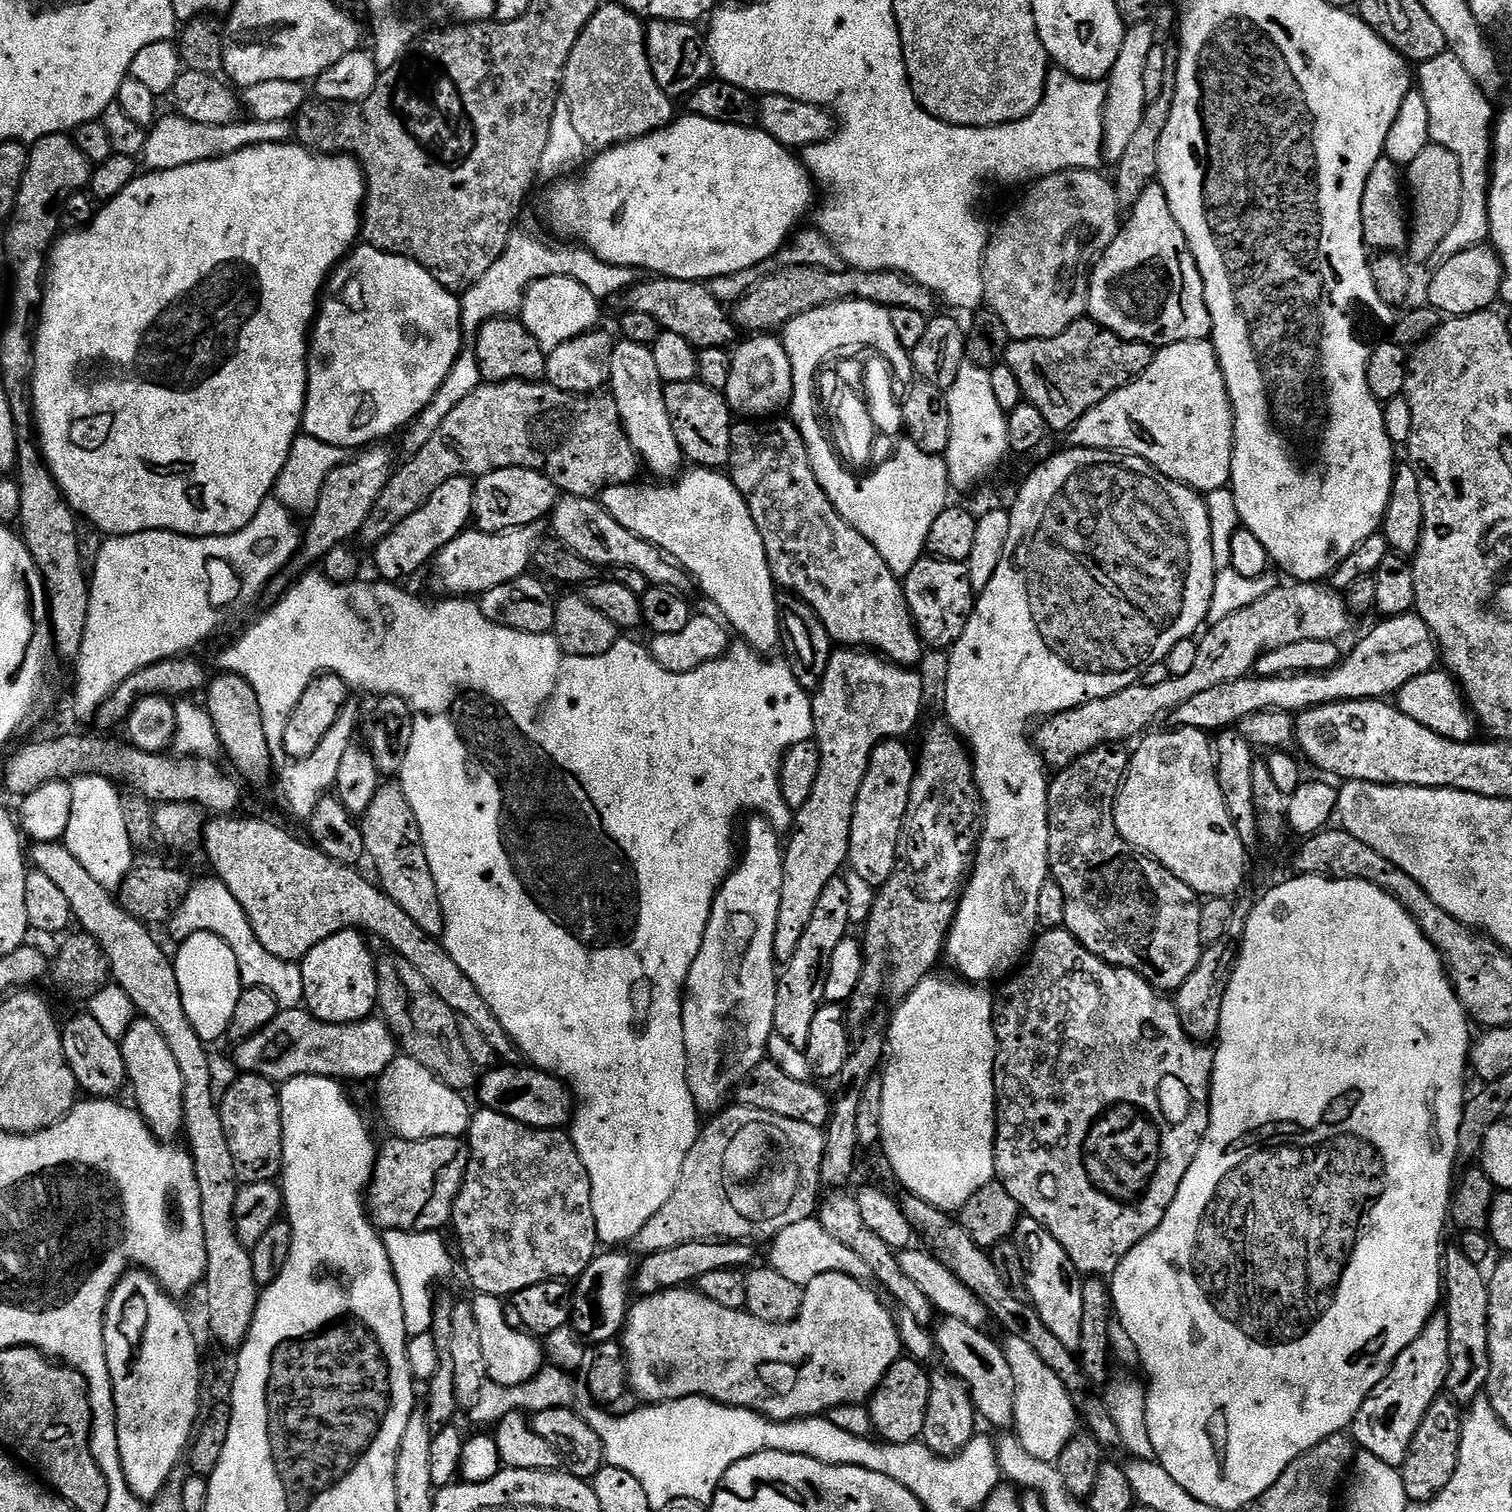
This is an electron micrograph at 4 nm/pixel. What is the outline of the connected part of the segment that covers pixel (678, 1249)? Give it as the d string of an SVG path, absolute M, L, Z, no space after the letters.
M699 1240L686 1242L686 1246L673 1246L671 1250L658 1250L658 1254L643 1257L640 1262L642 1264L635 1265L631 1291L637 1297L643 1298L662 1294L666 1290L695 1285L702 1274L710 1274L713 1270L747 1269L753 1263L752 1248L751 1243L739 1240Z

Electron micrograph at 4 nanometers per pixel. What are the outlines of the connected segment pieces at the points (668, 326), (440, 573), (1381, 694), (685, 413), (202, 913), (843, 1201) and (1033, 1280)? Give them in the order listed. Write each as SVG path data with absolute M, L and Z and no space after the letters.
M648 278L648 281L637 283L635 287L627 293L626 299L629 300L631 311L650 314L659 322L661 329L674 334L682 334L686 342L690 342L697 350L701 348L728 348L737 343L738 329L736 321L730 315L729 309L710 294L707 283L695 280L670 280L667 278Z
M540 524L511 528L505 532L465 530L434 559L436 576L440 579L441 586L448 591L445 593L456 598L476 598L494 590L494 586L502 586L502 582L510 582L525 575L533 567L536 547L542 539L540 530L542 530Z
M1415 614L1406 616L1390 616L1379 621L1377 628L1372 628L1365 634L1364 640L1356 644L1352 653L1345 655L1339 664L1335 664L1325 672L1298 672L1290 676L1265 676L1263 678L1245 678L1234 682L1222 682L1222 686L1214 686L1202 694L1194 694L1190 702L1182 702L1170 713L1171 723L1177 728L1193 728L1199 732L1209 734L1219 733L1221 730L1231 729L1239 725L1242 718L1246 718L1255 712L1286 712L1299 714L1308 708L1333 704L1343 700L1378 700L1391 697L1399 692L1410 678L1418 674L1426 674L1433 671L1438 664L1438 649L1436 640L1431 630L1422 622L1422 618Z
M699 378L690 382L674 382L664 386L666 410L674 426L674 438L684 452L685 461L697 468L727 469L732 453L734 413L724 392L706 386Z
M219 878L211 879L200 881L197 879L186 902L177 910L174 925L176 924L179 939L186 940L200 931L217 935L228 943L230 950L234 952L244 988L261 988L274 994L281 1009L301 1007L304 1004L304 983L300 964L270 954L270 950L266 950L266 946L258 942L242 906L238 906L238 898L230 894L228 887Z
M848 1190L829 1191L819 1201L818 1219L820 1225L826 1230L826 1234L838 1238L838 1242L842 1242L842 1246L854 1250L854 1254L858 1254L858 1258L862 1258L862 1262L866 1262L866 1266L870 1266L872 1276L880 1279L879 1287L885 1293L888 1291L896 1299L899 1305L897 1307L901 1311L913 1315L919 1324L925 1326L931 1325L937 1319L938 1311L930 1302L930 1298L926 1298L926 1294L922 1294L920 1287L903 1273L899 1255L893 1248L886 1246L886 1242L882 1242L882 1238L878 1238L878 1234L874 1234L874 1230L870 1230L870 1226L866 1226L866 1222L862 1219L862 1213L858 1211L855 1195L851 1191L849 1193Z
M1021 1215L1014 1233L1024 1259L1024 1285L1028 1287L1028 1300L1046 1327L1062 1342L1062 1346L1076 1350L1080 1346L1082 1322L1082 1286L1084 1280L1076 1271L1074 1262L1062 1250L1062 1246L1034 1218Z

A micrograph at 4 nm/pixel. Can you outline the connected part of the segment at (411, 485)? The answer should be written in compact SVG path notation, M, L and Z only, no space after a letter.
M507 380L501 384L482 382L474 394L462 398L462 402L458 402L458 406L446 414L442 426L434 430L434 438L430 438L430 442L426 442L426 446L417 452L411 453L408 459L412 460L393 471L378 502L374 502L374 510L370 510L366 522L360 528L359 539L365 540L368 546L374 546L386 538L386 534L406 522L414 510L422 510L422 506L430 502L430 494L434 494L442 482L450 482L450 478L479 478L487 472L503 468L533 468L544 472L561 493L596 498L610 486L633 483L639 477L636 475L640 468L642 472L642 457L620 422L618 406L611 394L576 396L573 392L558 390L547 382L530 380Z

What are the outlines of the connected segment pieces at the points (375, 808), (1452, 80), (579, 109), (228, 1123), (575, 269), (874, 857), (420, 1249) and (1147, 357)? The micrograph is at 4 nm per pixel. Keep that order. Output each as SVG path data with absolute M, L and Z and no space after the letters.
M381 783L378 794L374 794L374 802L370 802L359 826L364 835L367 859L376 863L376 872L380 875L379 887L394 898L394 902L398 902L398 906L402 906L402 910L406 910L413 922L426 930L426 934L443 937L444 915L442 902L438 898L438 886L434 886L434 874L430 874L430 862L426 862L418 818L414 818L414 810L410 810L410 802L399 783Z
M1451 50L1438 54L1438 58L1430 58L1423 61L1418 68L1418 90L1426 100L1426 111L1430 114L1430 134L1431 143L1445 147L1458 158L1462 174L1462 202L1458 213L1457 225L1451 228L1450 234L1446 236L1438 248L1434 251L1430 264L1433 269L1441 268L1454 254L1462 254L1462 250L1470 250L1474 246L1485 243L1489 239L1490 218L1488 217L1488 189L1492 186L1492 138L1494 135L1494 108L1489 93L1484 92L1470 78L1470 73L1463 68L1462 62Z
M614 2L605 3L590 18L588 27L582 30L574 50L566 62L562 99L570 110L570 122L582 138L585 149L603 150L613 148L615 144L624 144L627 140L637 140L665 128L674 119L672 113L673 97L665 94L654 82L654 70L650 70L650 58L646 54L645 21L637 13L626 10Z
M240 1074L234 1084L222 1092L218 1103L226 1142L230 1142L230 1154L234 1154L237 1181L241 1185L275 1181L284 1170L280 1088L265 1076Z
M514 230L508 235L508 245L506 250L502 250L502 258L498 258L498 262L494 262L494 266L490 266L490 270L474 282L474 286L462 293L460 309L465 337L475 337L481 326L491 320L515 317L534 280L555 276L574 278L601 302L607 301L607 296L627 293L637 283L637 269L607 264L579 242L564 242L561 248L555 248L552 244L543 244L528 232L520 231Z
M900 738L883 740L874 750L866 778L862 778L862 790L858 790L858 802L854 806L854 818L850 826L848 864L856 871L856 880L866 882L877 890L887 882L896 868L900 831L918 767L913 749L911 752L904 743Z
M390 1230L383 1233L386 1254L390 1258L390 1266L394 1270L398 1290L402 1294L402 1314L406 1318L409 1337L431 1332L436 1305L436 1296L434 1291L432 1292L432 1287L435 1286L436 1280L452 1272L452 1256L448 1253L442 1237L440 1232Z
M1091 318L1075 320L1054 338L1012 340L1004 355L1004 363L1014 370L1024 400L1038 406L1053 433L1067 433L1098 402L1119 388L1134 382L1150 366L1153 345L1137 340L1124 340L1106 330Z

